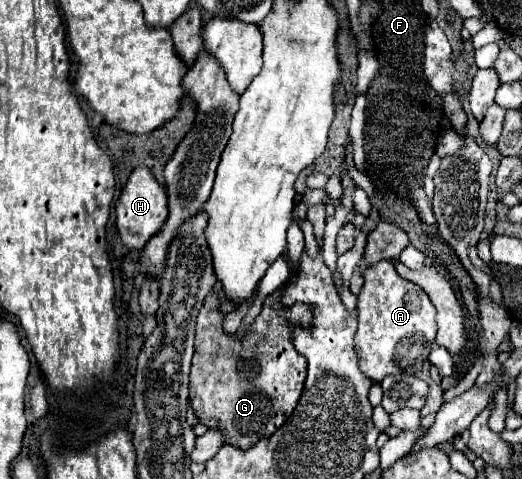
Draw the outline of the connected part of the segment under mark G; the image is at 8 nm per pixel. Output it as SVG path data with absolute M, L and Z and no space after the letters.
M277 290L277 292L273 292L271 296L265 298L263 310L261 310L257 322L251 326L251 332L249 332L243 340L237 340L235 336L229 336L229 334L223 332L223 326L221 326L223 316L219 314L217 296L215 296L215 294L209 294L207 300L205 300L205 304L203 304L203 308L201 308L201 312L199 312L199 316L197 316L195 356L193 356L193 364L191 364L191 392L189 392L189 398L191 398L191 406L193 406L195 414L197 414L199 422L205 424L207 428L221 428L221 430L223 430L223 438L225 438L225 442L229 442L229 444L233 444L233 446L237 446L237 448L241 448L241 450L247 450L251 444L255 444L255 442L261 440L261 438L269 438L269 436L271 436L271 434L273 434L273 432L275 432L275 430L277 430L277 428L291 416L291 412L295 410L297 400L299 400L299 396L301 396L301 392L303 392L303 384L305 384L305 376L307 376L307 360L295 350L295 346L293 346L293 342L291 342L291 338L289 338L289 332L291 332L293 324L307 324L309 318L311 318L311 310L309 310L307 306L297 304L295 308L285 308L285 306L281 304L281 300L279 300L279 290Z

